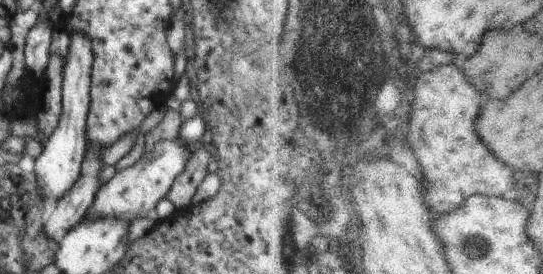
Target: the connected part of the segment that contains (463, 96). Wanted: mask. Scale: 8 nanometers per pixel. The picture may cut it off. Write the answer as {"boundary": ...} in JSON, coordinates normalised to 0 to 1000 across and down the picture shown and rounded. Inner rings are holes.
{"boundary":[[[831,230],[803,245],[788,263],[779,266],[779,281],[768,303],[768,376],[764,376],[764,405],[759,412],[759,471],[761,500],[764,500],[764,529],[759,555],[777,606],[781,631],[781,723],[796,770],[810,788],[842,770],[858,734],[882,704],[899,715],[919,715],[930,723],[934,704],[948,690],[954,661],[948,646],[948,617],[941,617],[937,602],[930,602],[926,588],[919,588],[908,551],[886,515],[886,500],[878,493],[878,434],[886,420],[891,394],[890,376],[897,361],[880,318],[875,318],[853,259],[853,230]],[[849,456],[849,566],[823,566],[834,507],[838,507],[838,478]]]}

